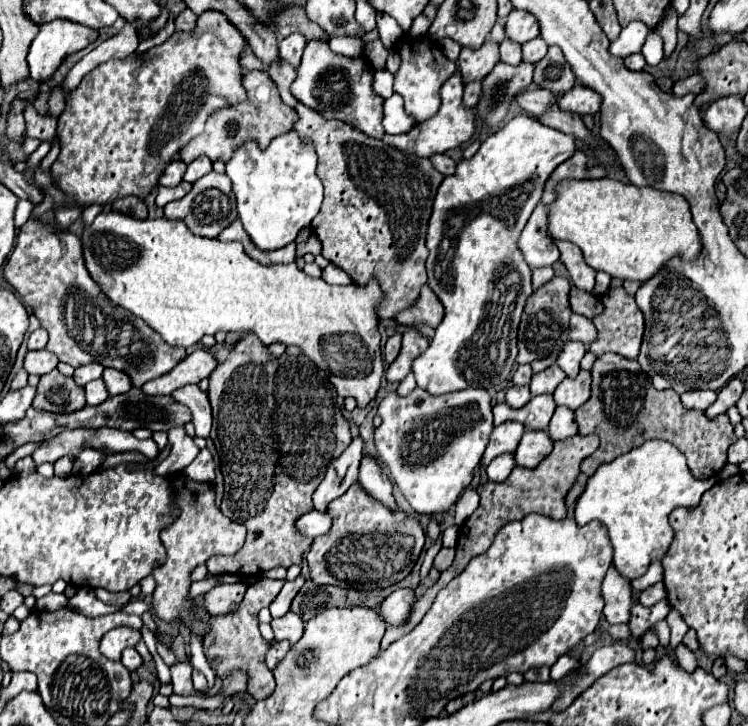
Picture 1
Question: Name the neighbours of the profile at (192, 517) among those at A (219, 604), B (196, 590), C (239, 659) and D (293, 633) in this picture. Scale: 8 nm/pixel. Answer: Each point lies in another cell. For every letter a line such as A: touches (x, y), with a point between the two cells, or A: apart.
A: touches (207, 609)
B: touches (189, 593)
C: touches (209, 629)
D: apart

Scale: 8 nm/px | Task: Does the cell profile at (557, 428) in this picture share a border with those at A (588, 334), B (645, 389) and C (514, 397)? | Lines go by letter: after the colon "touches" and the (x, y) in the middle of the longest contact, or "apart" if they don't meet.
A: apart
B: touches (575, 422)
C: apart

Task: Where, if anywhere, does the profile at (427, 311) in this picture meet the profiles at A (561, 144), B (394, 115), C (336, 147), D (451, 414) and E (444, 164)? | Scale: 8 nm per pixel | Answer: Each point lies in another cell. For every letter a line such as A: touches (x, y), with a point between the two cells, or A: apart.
A: touches (441, 302)
B: apart
C: touches (413, 303)
D: apart
E: apart

